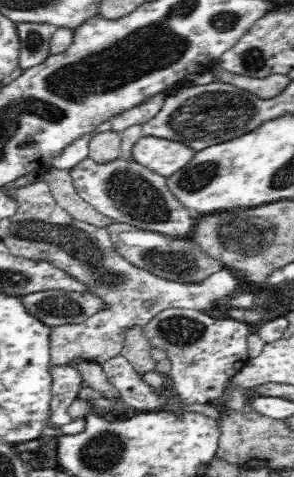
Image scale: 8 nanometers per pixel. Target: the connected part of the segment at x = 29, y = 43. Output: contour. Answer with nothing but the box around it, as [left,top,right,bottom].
[16,23,55,70]

